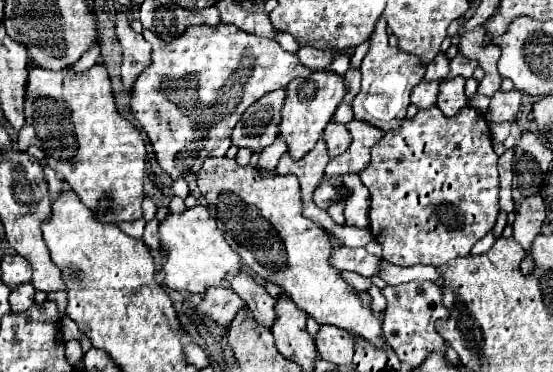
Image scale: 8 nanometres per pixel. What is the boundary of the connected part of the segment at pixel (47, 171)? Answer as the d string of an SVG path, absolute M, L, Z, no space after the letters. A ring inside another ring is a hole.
M42 159L42 165L44 165L44 175L46 175L46 181L48 181L48 189L50 189L50 195L52 199L56 199L56 195L60 191L64 191L64 179L60 179L56 175L56 171L52 171L52 167L48 167L46 159Z

